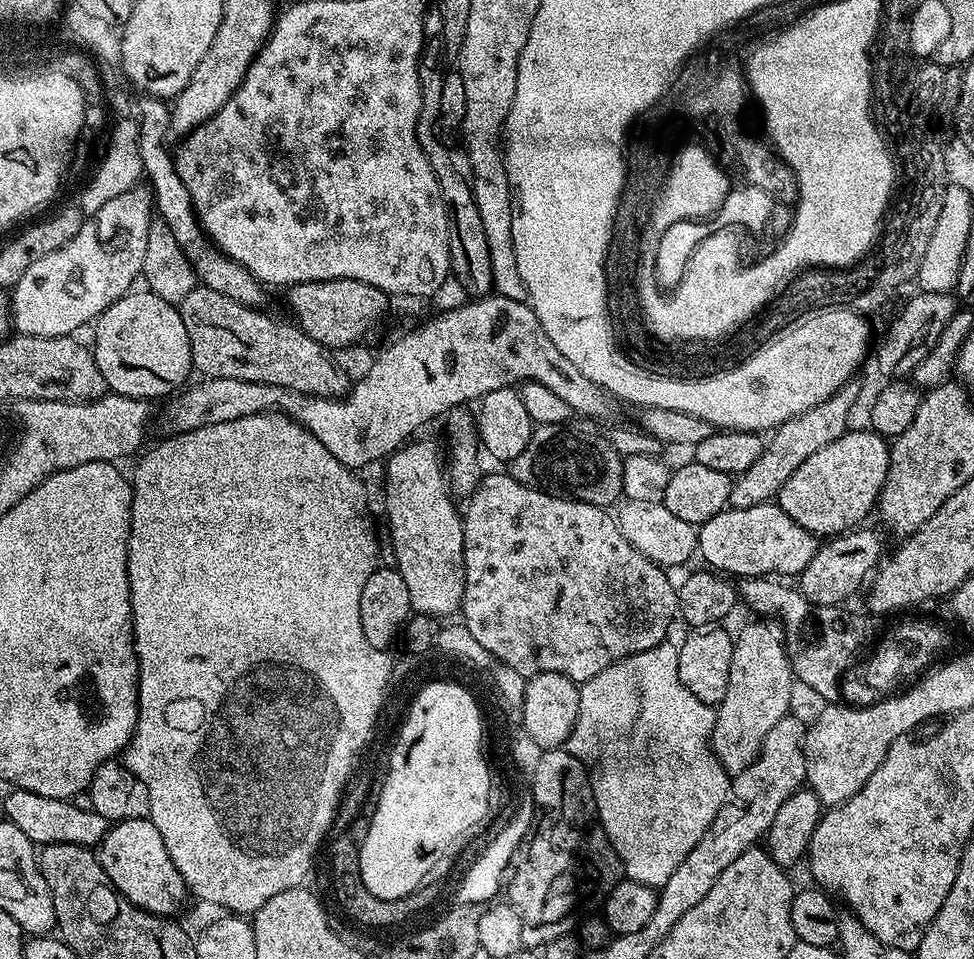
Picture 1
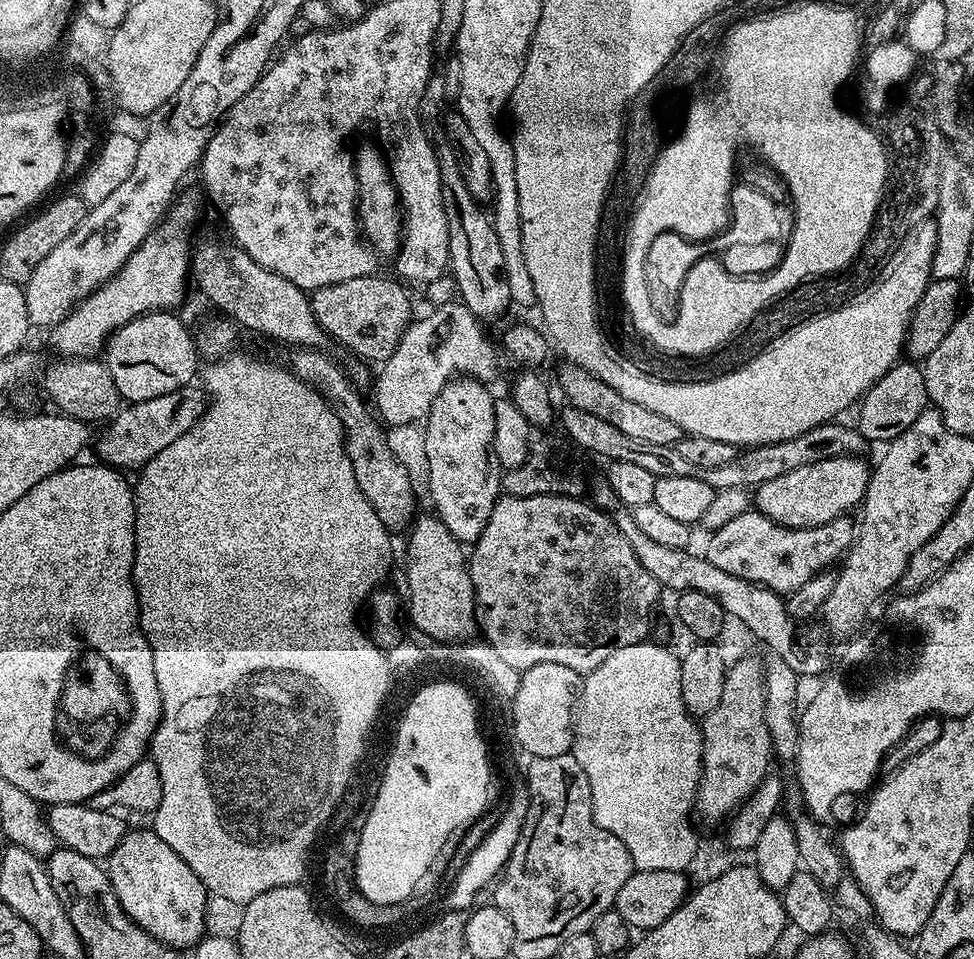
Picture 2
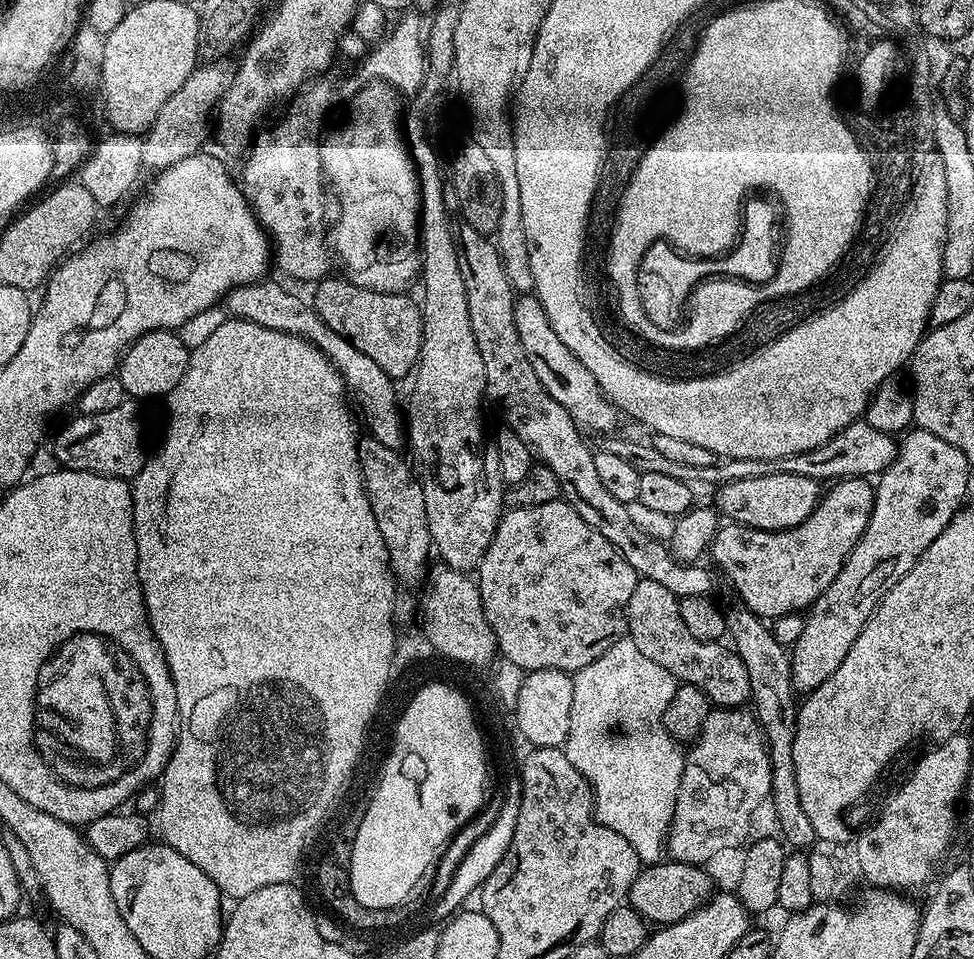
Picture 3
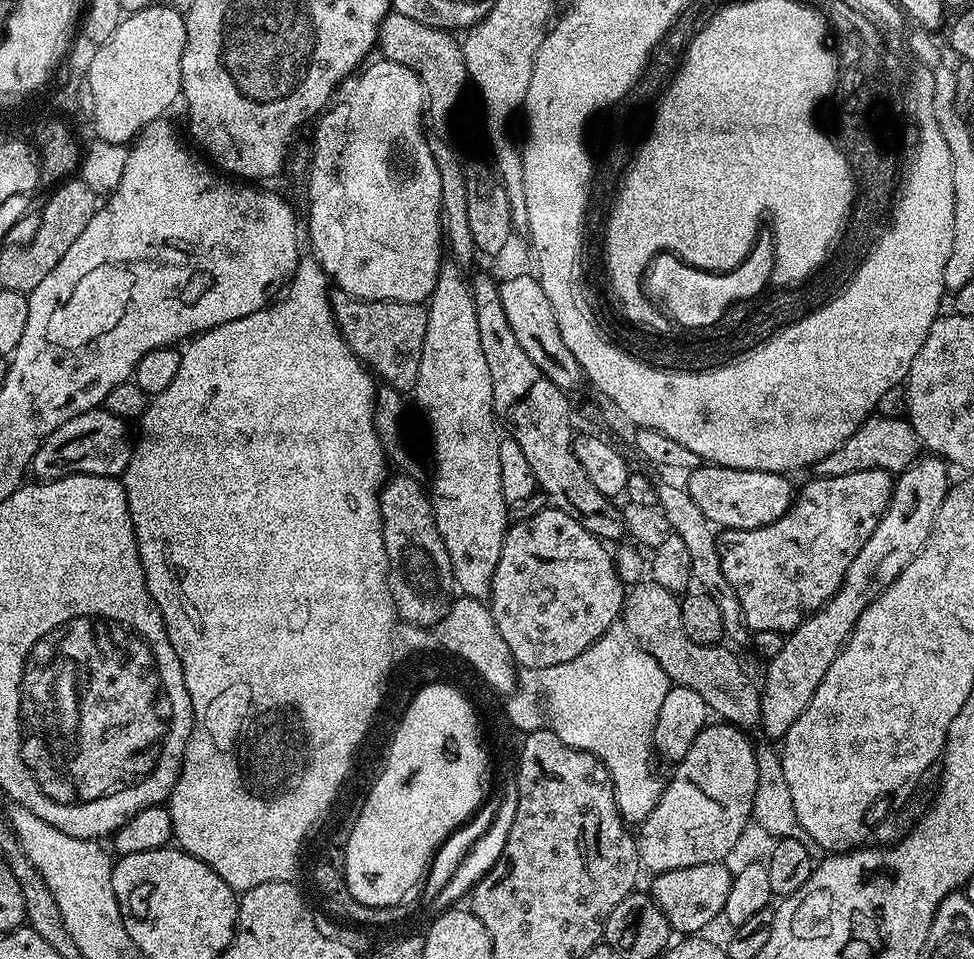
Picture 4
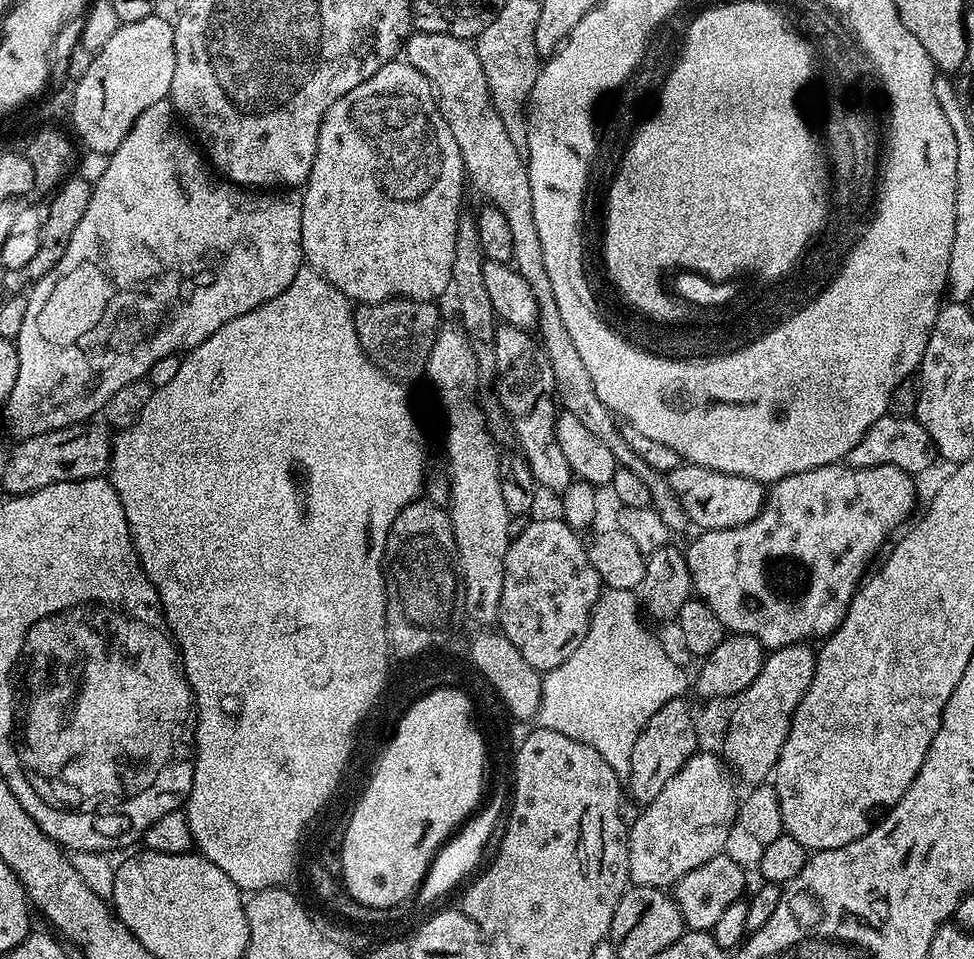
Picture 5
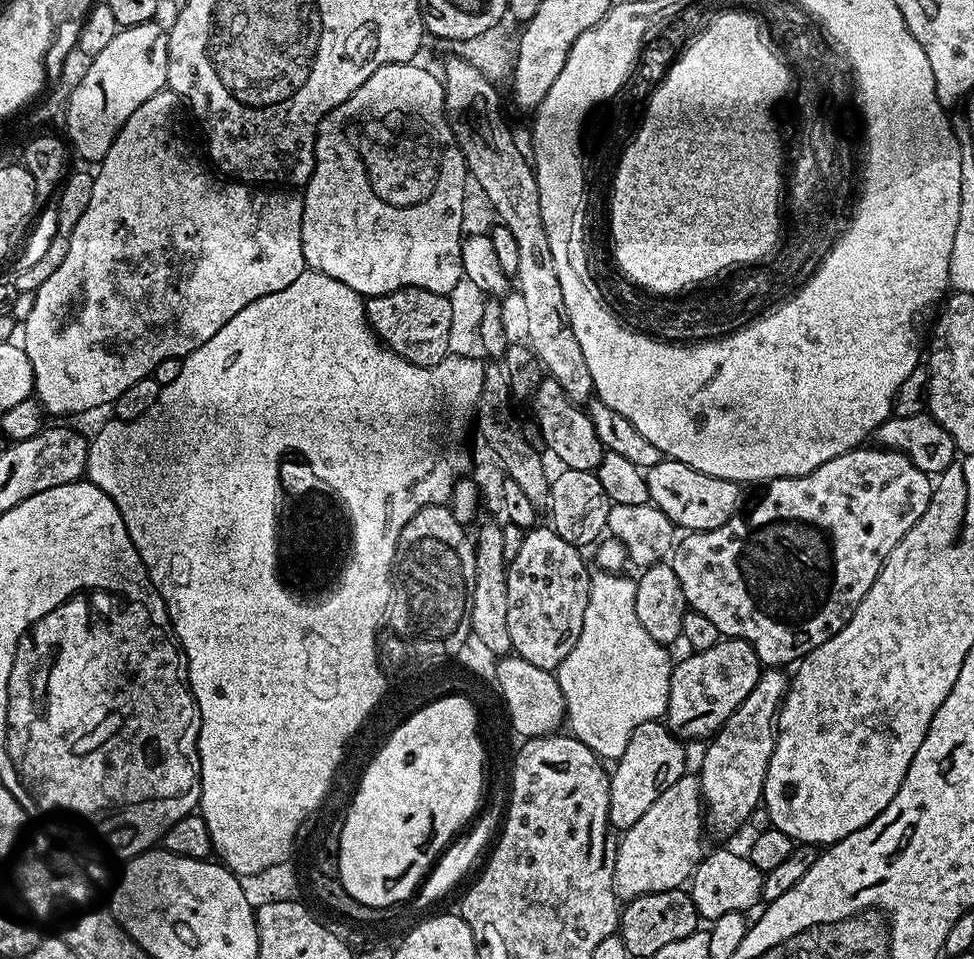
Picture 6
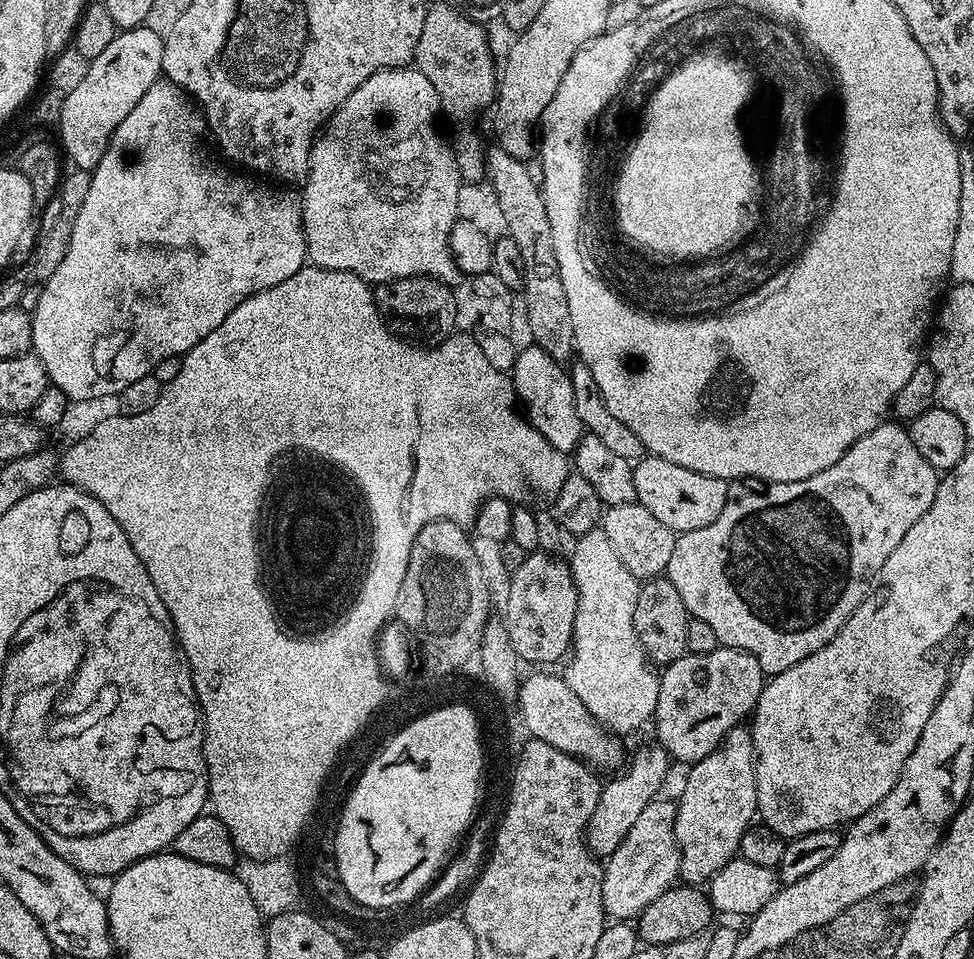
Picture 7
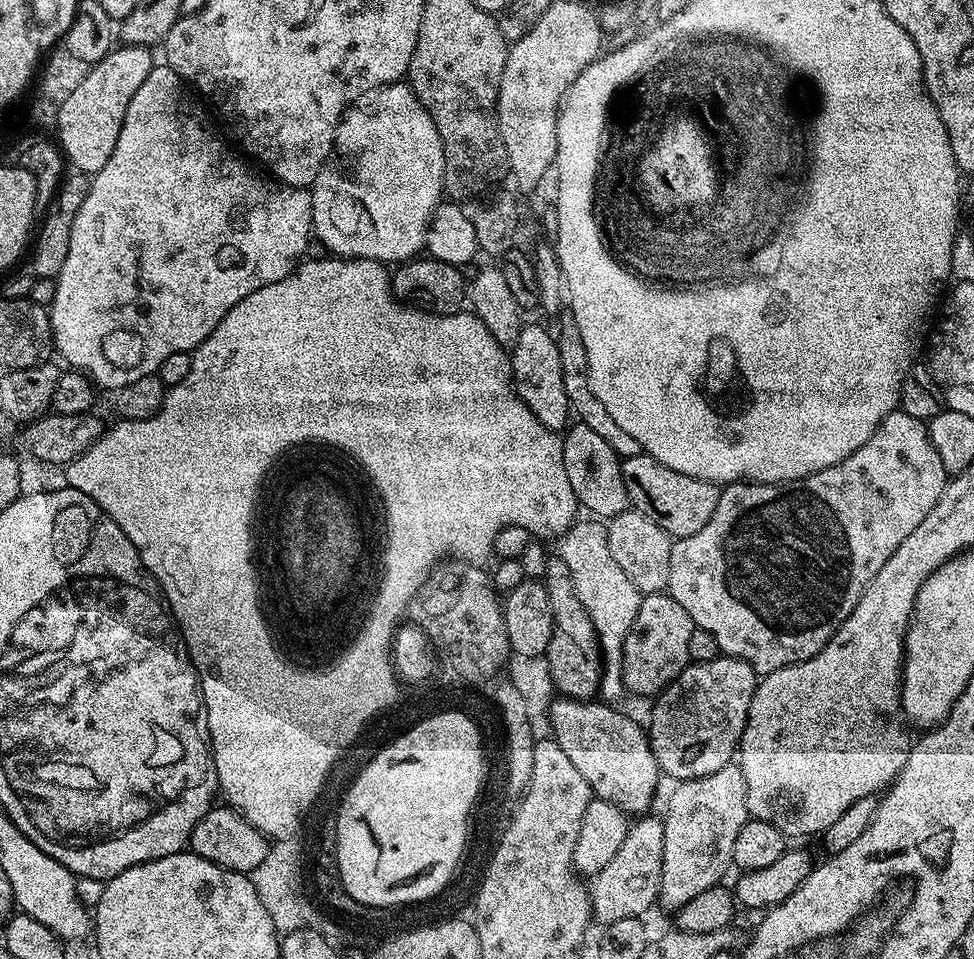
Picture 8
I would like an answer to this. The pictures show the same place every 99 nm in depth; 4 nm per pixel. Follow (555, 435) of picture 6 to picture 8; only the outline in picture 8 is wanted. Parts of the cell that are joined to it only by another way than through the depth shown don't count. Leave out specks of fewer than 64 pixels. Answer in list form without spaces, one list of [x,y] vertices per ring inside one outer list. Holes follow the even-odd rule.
[[[525,323],[518,338],[510,347],[512,384],[520,400],[542,426],[557,434],[563,433],[570,424],[570,409],[566,398],[566,385],[562,383],[562,358],[558,358],[556,337],[540,324]]]

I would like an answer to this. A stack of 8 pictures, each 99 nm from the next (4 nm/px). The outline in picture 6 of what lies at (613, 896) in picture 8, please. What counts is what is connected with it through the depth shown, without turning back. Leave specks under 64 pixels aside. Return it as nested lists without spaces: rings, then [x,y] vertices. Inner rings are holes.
[[[685,774],[674,782],[674,786],[661,790],[650,810],[646,810],[634,826],[623,829],[621,836],[624,837],[619,837],[614,862],[617,897],[627,902],[651,892],[674,890],[687,885],[706,852],[706,848],[700,845],[700,839],[706,836],[705,816],[700,782],[695,775]]]

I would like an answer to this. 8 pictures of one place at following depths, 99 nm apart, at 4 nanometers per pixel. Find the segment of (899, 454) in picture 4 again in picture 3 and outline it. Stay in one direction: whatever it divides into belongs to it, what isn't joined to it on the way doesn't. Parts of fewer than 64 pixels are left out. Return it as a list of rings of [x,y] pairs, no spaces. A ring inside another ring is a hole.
[[[861,418],[850,426],[838,430],[838,434],[834,434],[829,440],[822,442],[822,446],[814,446],[814,450],[809,452],[790,454],[786,458],[778,458],[777,460],[755,460],[754,458],[721,459],[714,466],[695,468],[694,466],[682,466],[679,462],[670,461],[658,450],[654,450],[651,443],[648,442],[639,444],[636,440],[612,440],[609,444],[606,444],[606,448],[607,451],[618,454],[618,458],[626,458],[626,462],[630,462],[630,466],[634,466],[639,473],[670,474],[670,478],[678,478],[685,482],[697,480],[700,484],[719,486],[726,482],[734,482],[742,478],[758,478],[759,476],[774,474],[775,472],[802,474],[802,478],[814,478],[821,482],[849,480],[852,476],[876,478],[879,477],[881,472],[888,469],[890,462],[894,462],[898,444],[894,439],[893,433],[878,430]]]

